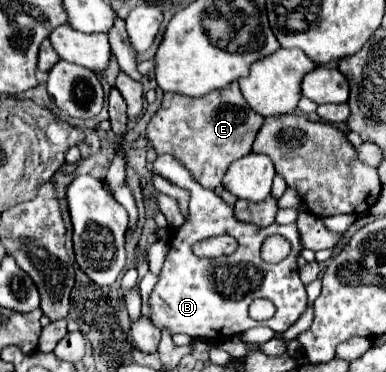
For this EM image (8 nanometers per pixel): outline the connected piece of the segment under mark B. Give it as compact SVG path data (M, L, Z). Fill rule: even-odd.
M158 156L154 162L154 174L160 174L164 180L190 192L190 214L186 216L182 228L172 232L170 252L148 298L150 322L160 330L168 330L170 334L182 332L192 338L220 342L222 338L236 336L248 328L258 326L260 322L248 316L248 306L254 298L268 298L276 306L276 314L262 324L272 328L276 334L284 334L302 316L308 302L306 288L298 276L296 264L296 256L302 250L296 224L272 224L268 228L256 228L254 224L236 220L232 216L232 206L224 204L214 192L200 188L200 184L192 180L190 172L172 156ZM220 234L230 234L236 238L238 248L234 254L222 258L198 258L192 252L192 246L198 240ZM274 234L286 238L292 244L292 252L278 264L270 264L260 258L262 242Z

